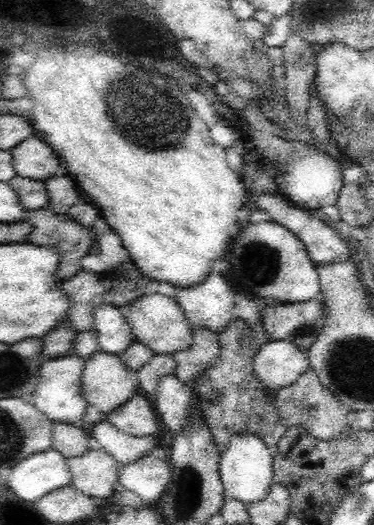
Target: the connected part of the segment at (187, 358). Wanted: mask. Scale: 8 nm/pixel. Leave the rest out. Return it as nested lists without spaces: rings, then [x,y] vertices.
[[[207,328],[195,330],[191,348],[173,354],[173,358],[177,362],[177,370],[175,370],[177,380],[181,380],[183,384],[195,382],[219,356],[219,350],[221,350],[219,334],[215,334]]]

